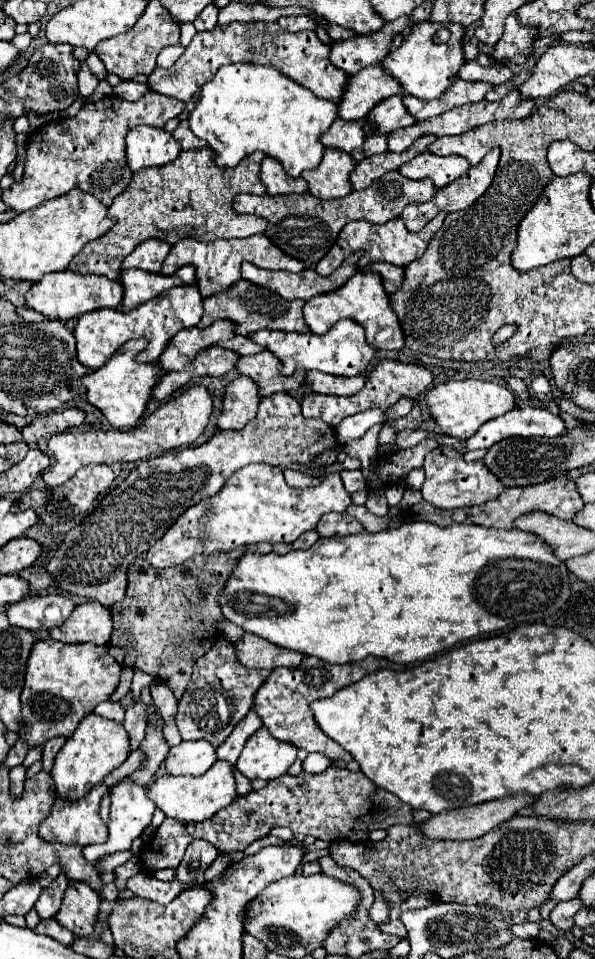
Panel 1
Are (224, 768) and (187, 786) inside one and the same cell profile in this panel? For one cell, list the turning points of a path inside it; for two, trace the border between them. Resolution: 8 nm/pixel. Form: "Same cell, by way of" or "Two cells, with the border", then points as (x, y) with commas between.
Same cell, by way of (195, 783)

